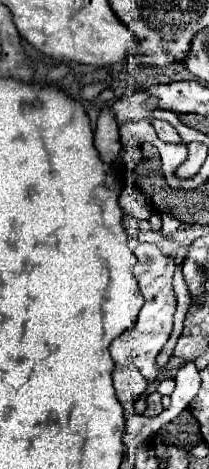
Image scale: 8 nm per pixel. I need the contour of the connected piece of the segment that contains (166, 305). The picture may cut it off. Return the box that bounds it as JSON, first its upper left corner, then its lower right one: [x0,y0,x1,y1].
[111,244,177,380]

